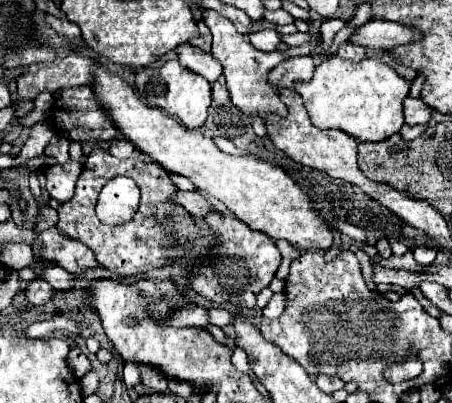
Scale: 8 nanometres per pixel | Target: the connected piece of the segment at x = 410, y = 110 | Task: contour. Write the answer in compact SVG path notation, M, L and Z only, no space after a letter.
M407 96L403 102L403 112L407 124L427 124L431 118L431 108L425 106L425 102L419 96Z

